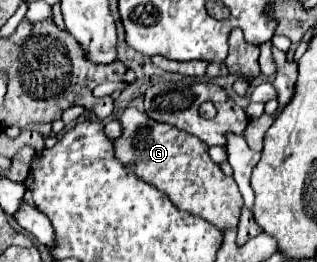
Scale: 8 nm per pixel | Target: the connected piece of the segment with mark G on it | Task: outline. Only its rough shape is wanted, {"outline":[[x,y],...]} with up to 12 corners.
{"outline":[[137,108],[117,158],[219,230],[243,200],[207,144]]}

